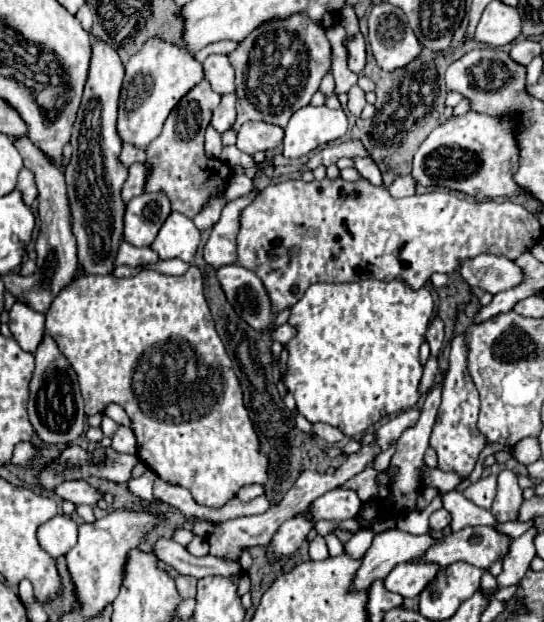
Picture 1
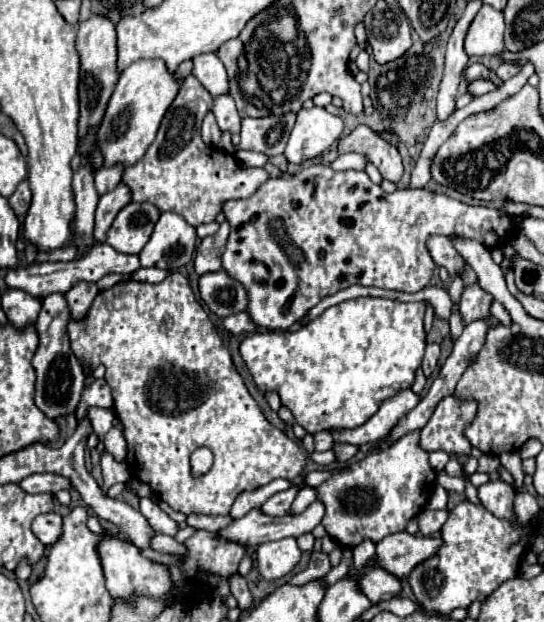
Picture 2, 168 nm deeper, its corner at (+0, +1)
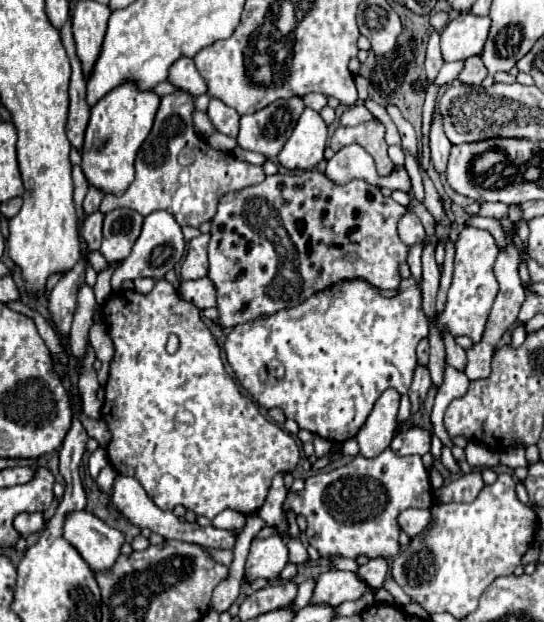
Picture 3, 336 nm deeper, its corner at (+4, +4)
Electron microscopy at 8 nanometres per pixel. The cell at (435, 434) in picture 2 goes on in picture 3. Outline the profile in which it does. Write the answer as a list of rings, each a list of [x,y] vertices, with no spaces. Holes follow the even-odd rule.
[[[414,426],[406,432],[398,432],[390,448],[394,448],[394,452],[398,452],[400,456],[408,456],[408,454],[424,456],[426,452],[430,452],[430,442],[432,442],[432,432],[420,426]]]

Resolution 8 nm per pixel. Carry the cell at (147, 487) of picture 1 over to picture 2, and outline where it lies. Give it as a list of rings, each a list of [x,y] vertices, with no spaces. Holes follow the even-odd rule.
[[[142,499],[140,501],[140,513],[146,517],[148,525],[164,535],[174,537],[178,533],[178,523],[174,519],[168,517],[168,513],[164,513],[152,499]]]

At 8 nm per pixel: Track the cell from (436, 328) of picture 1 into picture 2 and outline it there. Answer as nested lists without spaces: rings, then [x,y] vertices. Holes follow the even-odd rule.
[[[428,343],[426,347],[426,353],[424,353],[424,361],[422,361],[422,371],[426,377],[432,375],[436,363],[438,363],[438,357],[440,357],[440,345],[438,343]]]

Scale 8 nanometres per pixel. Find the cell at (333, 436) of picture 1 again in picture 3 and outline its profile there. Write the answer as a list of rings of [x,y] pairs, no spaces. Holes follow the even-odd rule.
[[[394,388],[384,390],[384,394],[376,400],[374,410],[356,434],[362,456],[374,458],[378,452],[382,452],[382,448],[390,446],[398,426],[398,404],[400,394]]]

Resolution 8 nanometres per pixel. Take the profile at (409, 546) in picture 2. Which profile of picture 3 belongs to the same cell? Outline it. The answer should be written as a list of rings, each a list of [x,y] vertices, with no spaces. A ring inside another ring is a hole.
[[[376,556],[376,558],[370,558],[368,564],[358,568],[358,576],[362,576],[362,580],[366,580],[366,584],[370,584],[370,588],[376,590],[384,584],[388,570],[390,570],[388,560],[384,556]]]

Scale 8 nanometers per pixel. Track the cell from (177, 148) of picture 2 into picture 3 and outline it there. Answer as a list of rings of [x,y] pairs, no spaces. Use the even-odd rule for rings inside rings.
[[[176,90],[174,94],[162,96],[154,128],[150,136],[144,140],[138,156],[136,156],[136,178],[128,186],[128,190],[122,196],[116,194],[106,194],[100,204],[100,212],[108,214],[110,210],[116,208],[132,208],[140,212],[142,216],[148,216],[150,212],[156,210],[168,210],[174,214],[176,222],[180,226],[200,226],[216,214],[216,206],[222,194],[244,190],[248,186],[260,184],[264,180],[264,170],[262,166],[254,166],[248,162],[236,160],[230,152],[220,152],[214,150],[206,144],[206,140],[198,138],[192,126],[192,114],[196,110],[194,106],[194,96]],[[190,148],[194,152],[194,162],[190,166],[180,166],[178,164],[178,154]],[[150,160],[152,162],[152,178],[150,178]],[[186,180],[186,188],[184,188]]]

